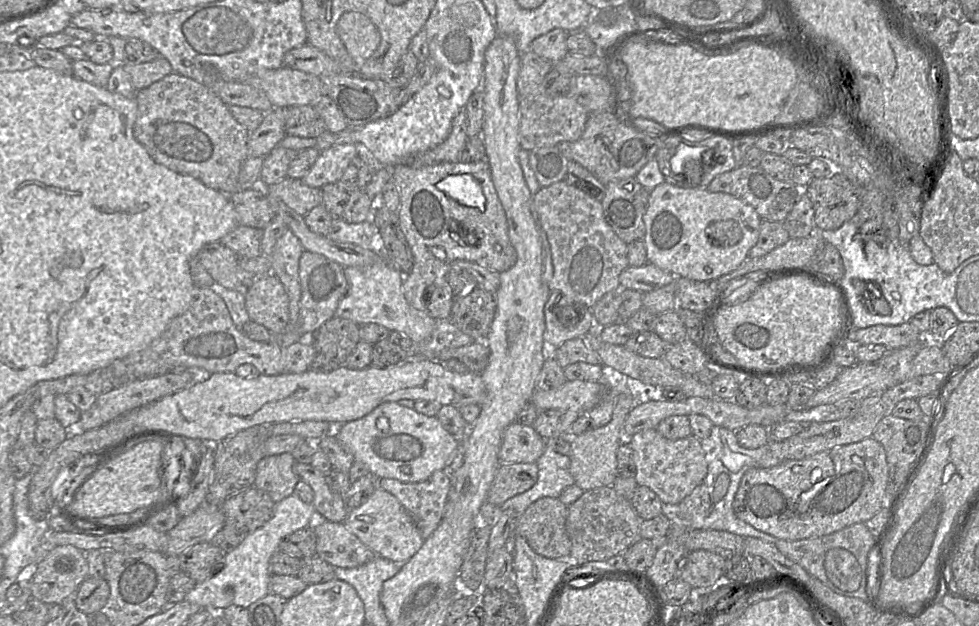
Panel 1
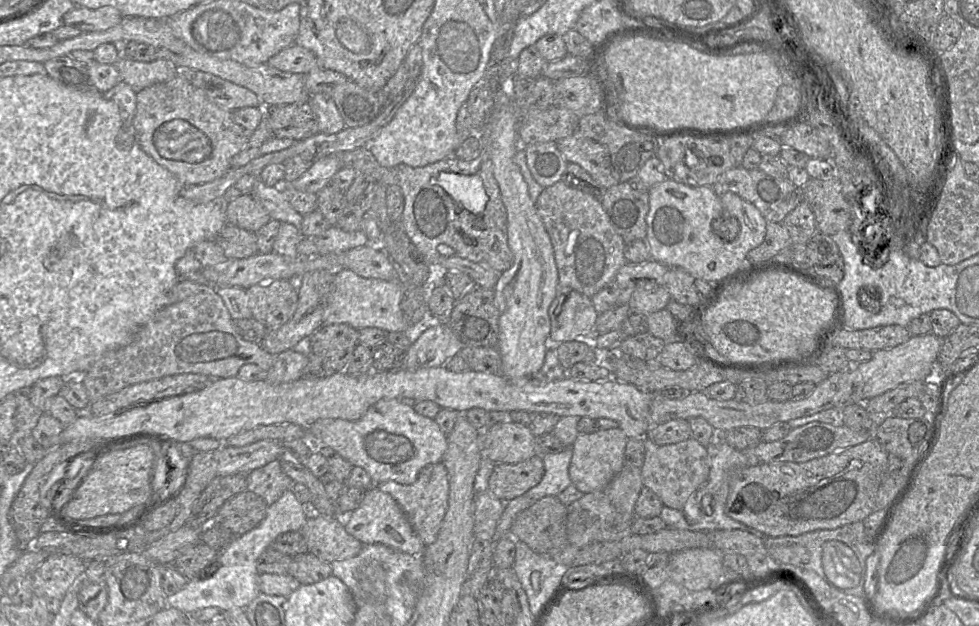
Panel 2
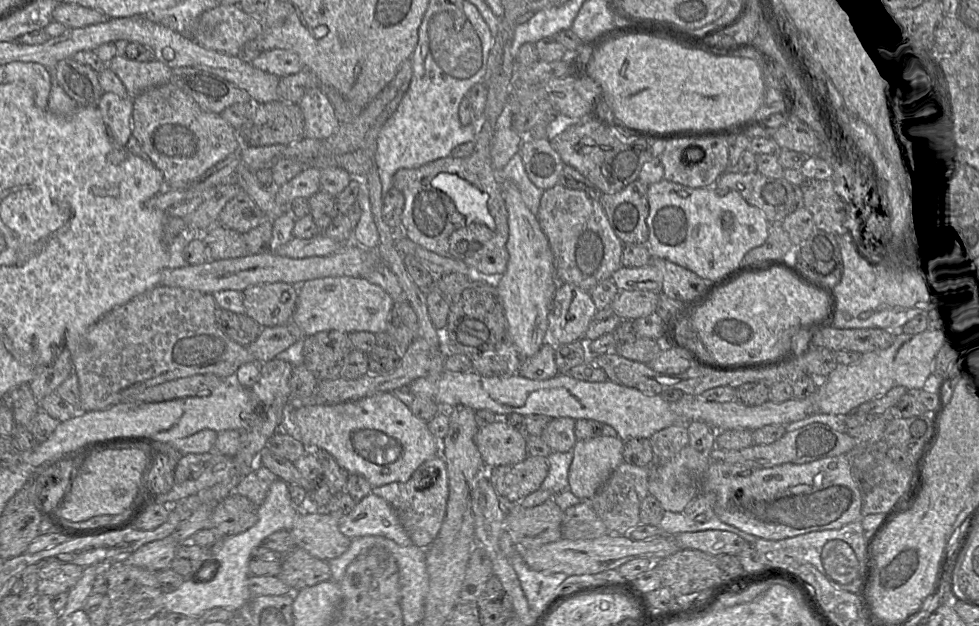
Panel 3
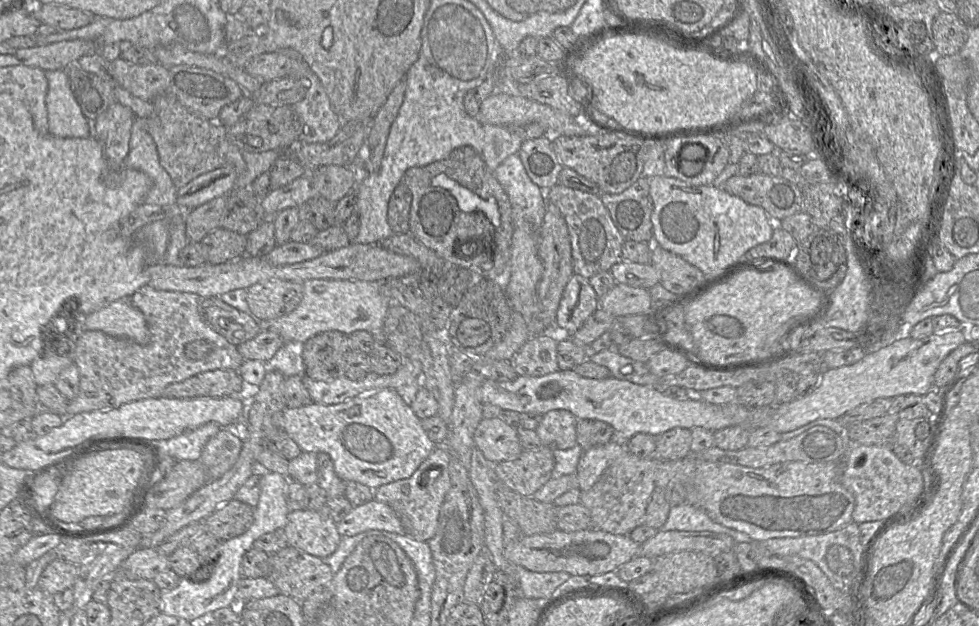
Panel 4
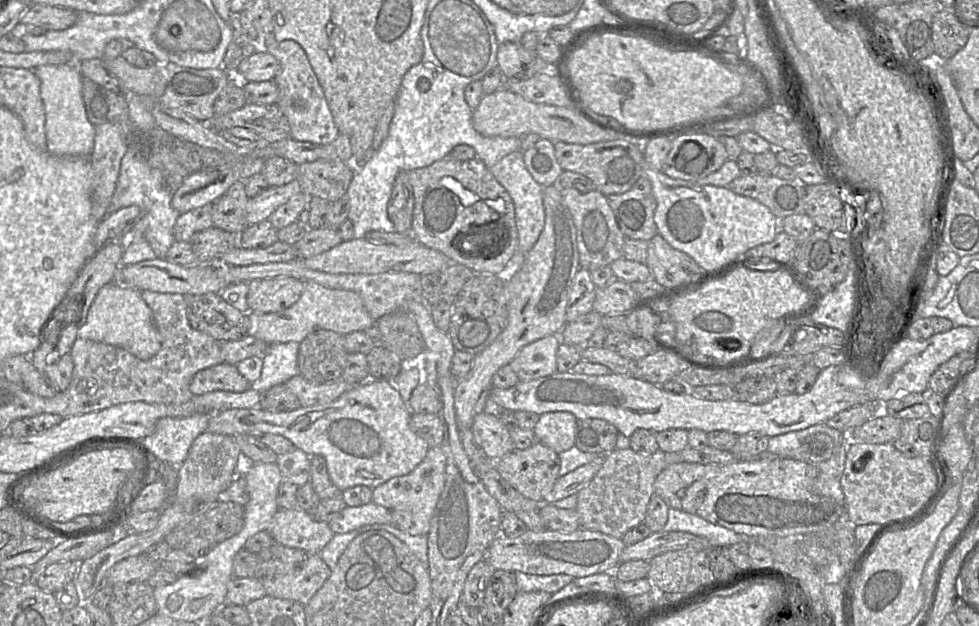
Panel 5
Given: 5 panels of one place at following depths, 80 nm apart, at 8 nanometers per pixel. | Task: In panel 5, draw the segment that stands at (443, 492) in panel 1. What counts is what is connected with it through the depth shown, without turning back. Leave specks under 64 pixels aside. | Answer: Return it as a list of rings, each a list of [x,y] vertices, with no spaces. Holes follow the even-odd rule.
[[[439,446],[430,447],[424,460],[409,474],[394,477],[373,489],[372,501],[387,508],[393,525],[411,535],[428,535],[430,523],[445,485],[446,456]]]

